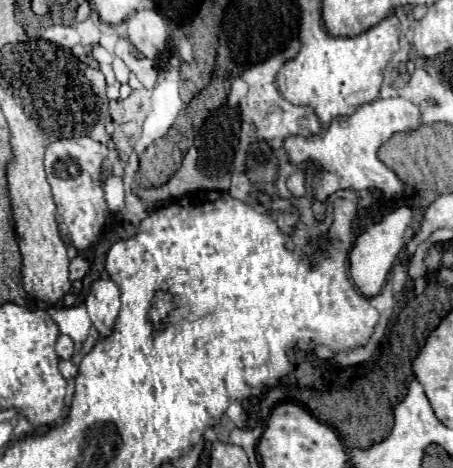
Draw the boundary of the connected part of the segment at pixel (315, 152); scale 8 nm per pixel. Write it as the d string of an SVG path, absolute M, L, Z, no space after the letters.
M396 87L388 90L388 97L391 93L393 98L386 98L386 100L378 98L370 104L362 104L350 118L336 118L330 124L330 128L318 136L312 136L312 138L296 136L286 140L289 160L292 160L294 164L300 164L302 160L316 160L322 166L322 172L318 172L314 178L316 202L312 204L318 220L324 218L324 198L336 190L376 188L376 190L382 190L384 198L394 198L404 192L404 184L400 182L400 178L378 160L376 152L392 134L418 128L420 106L412 104L410 100L398 98Z

